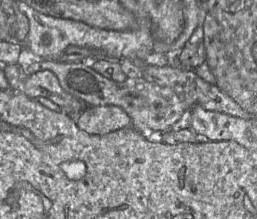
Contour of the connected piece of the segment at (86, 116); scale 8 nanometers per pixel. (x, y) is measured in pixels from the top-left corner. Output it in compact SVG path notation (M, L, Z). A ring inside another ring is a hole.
M118 106L85 107L75 117L79 129L91 135L105 135L111 132L130 127L129 115Z

